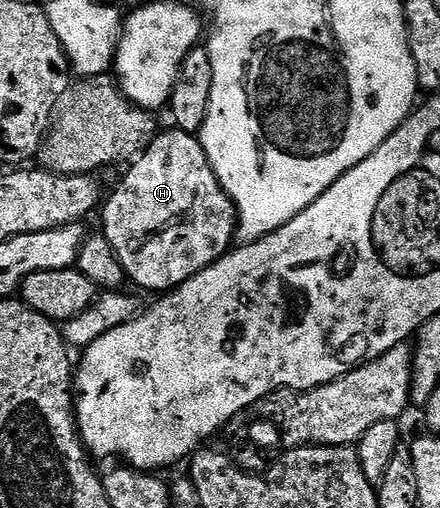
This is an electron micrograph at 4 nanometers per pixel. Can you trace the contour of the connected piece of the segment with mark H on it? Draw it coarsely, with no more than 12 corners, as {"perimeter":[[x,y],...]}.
{"perimeter":[[161,130],[103,200],[124,274],[167,293],[228,254],[236,205]]}

